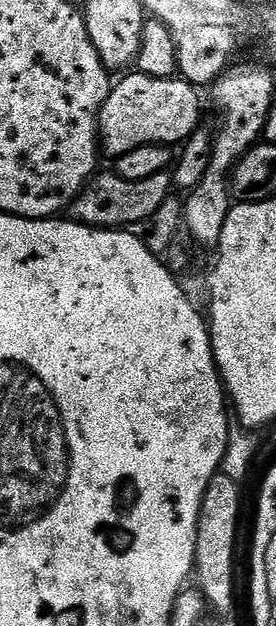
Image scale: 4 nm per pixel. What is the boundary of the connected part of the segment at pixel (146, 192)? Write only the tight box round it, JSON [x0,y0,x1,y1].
[70,170,173,230]

